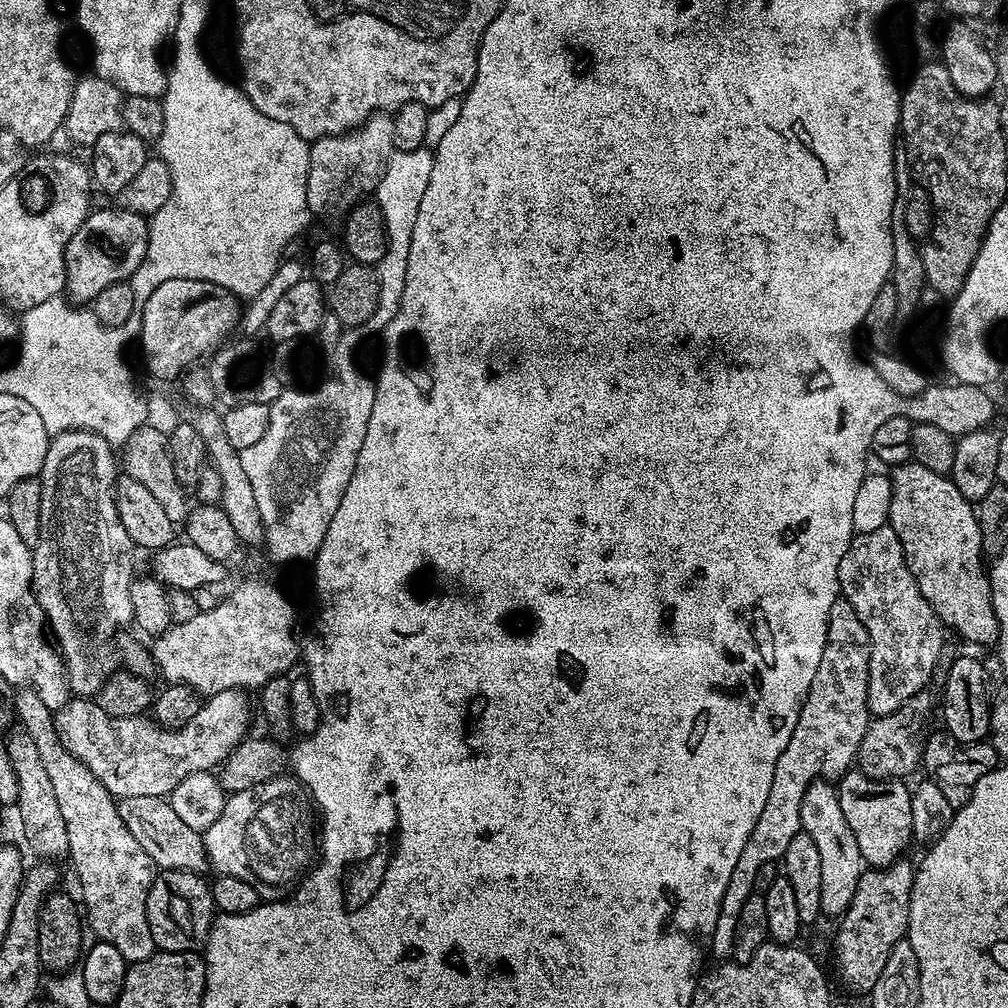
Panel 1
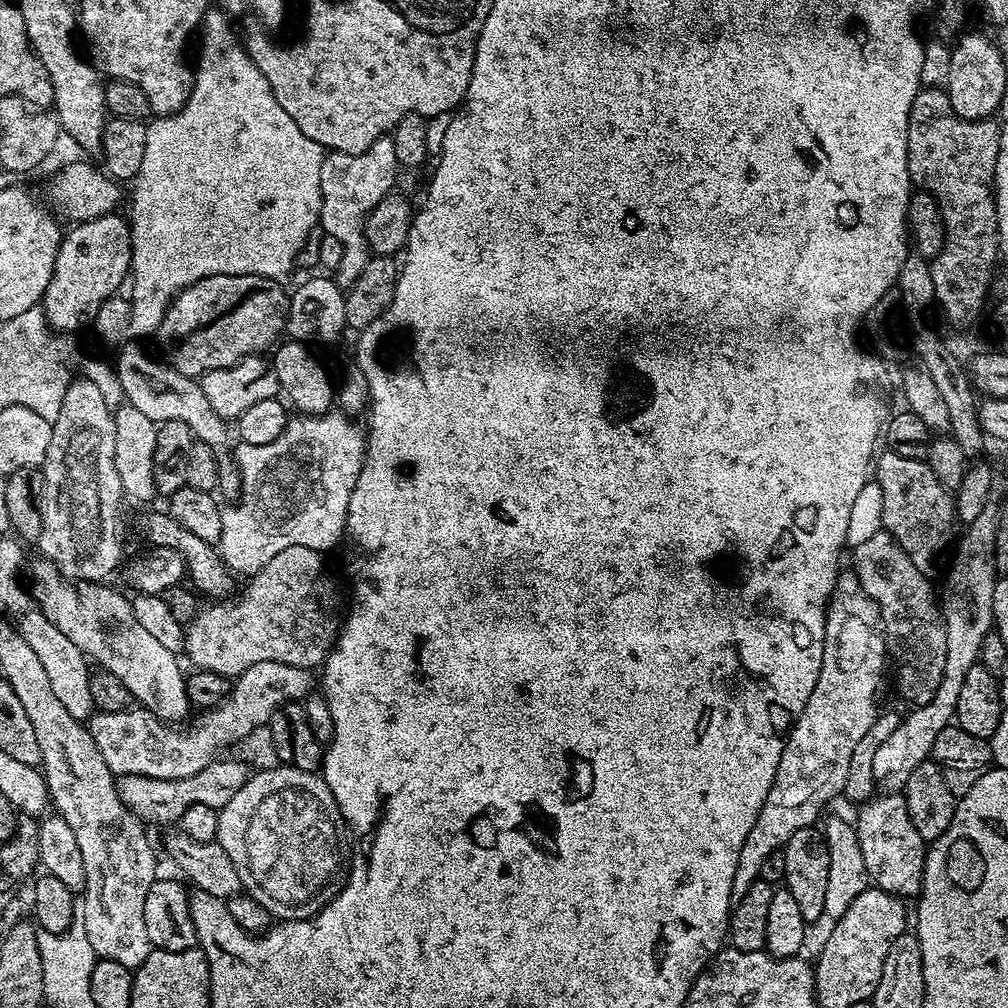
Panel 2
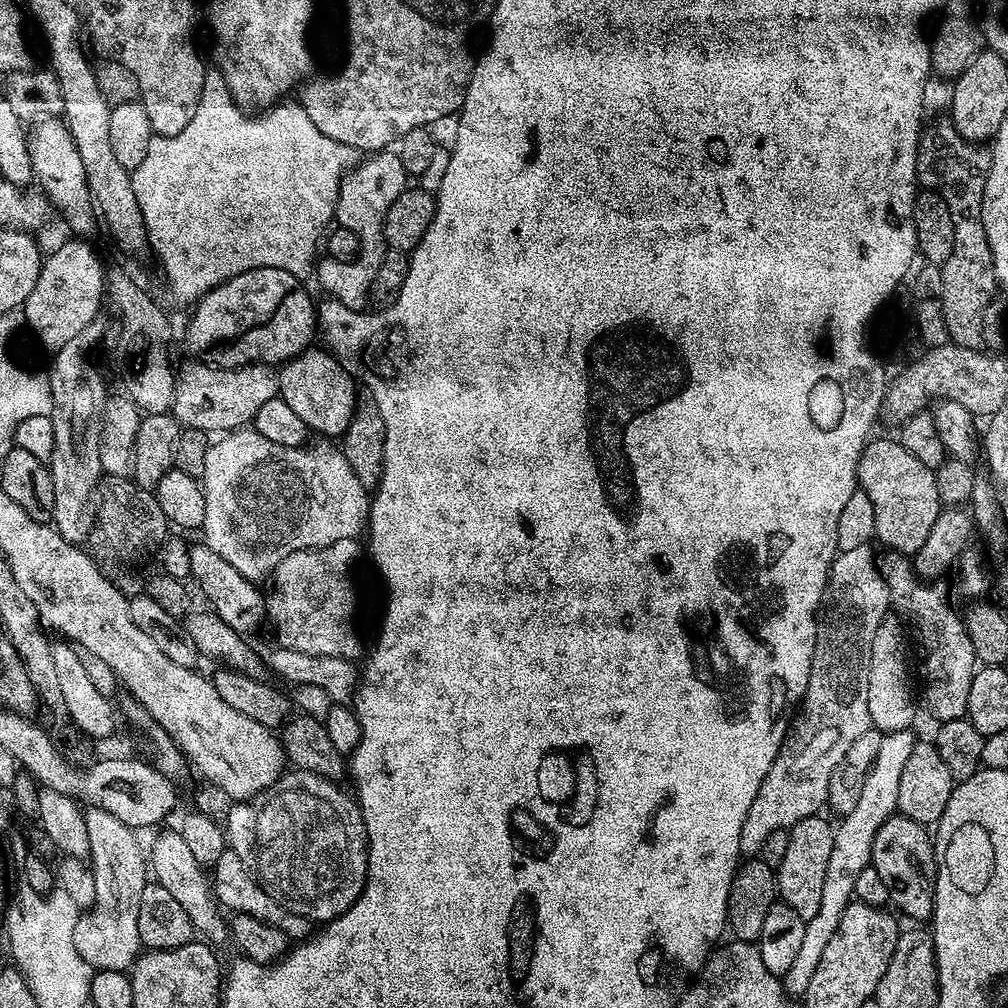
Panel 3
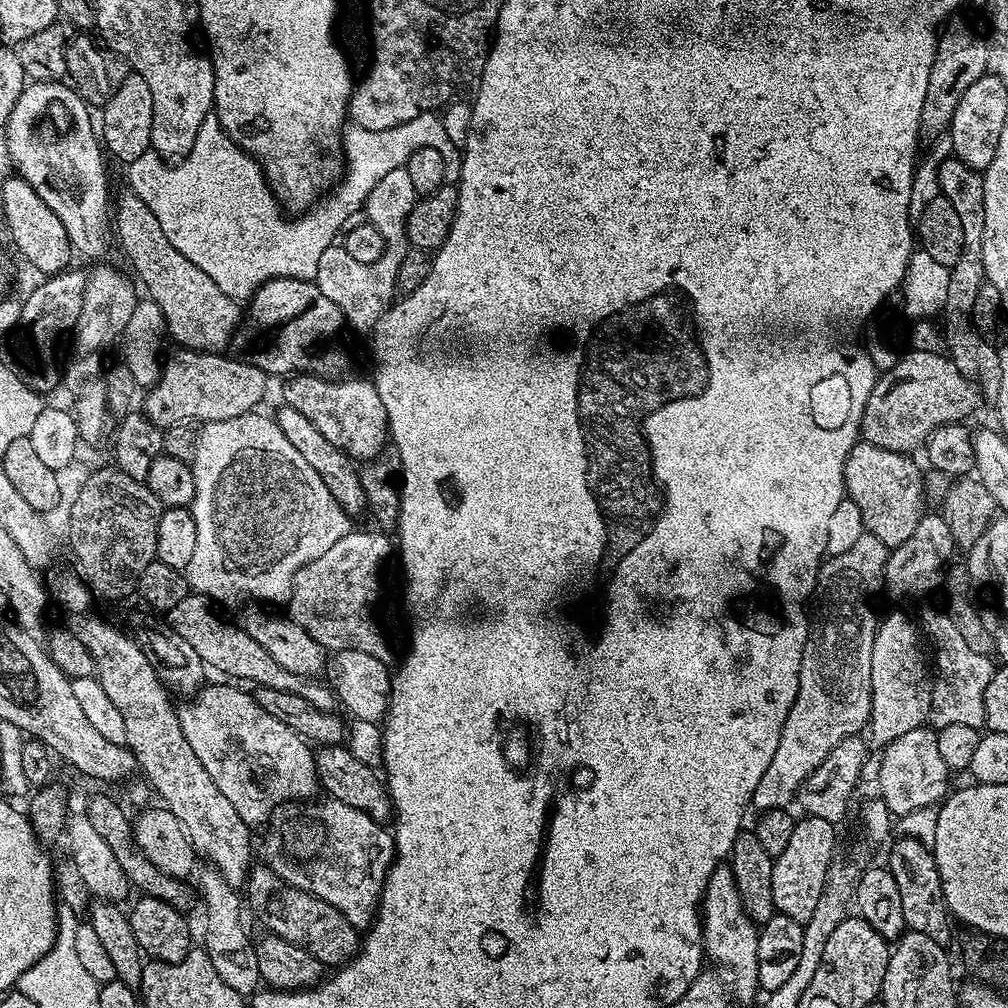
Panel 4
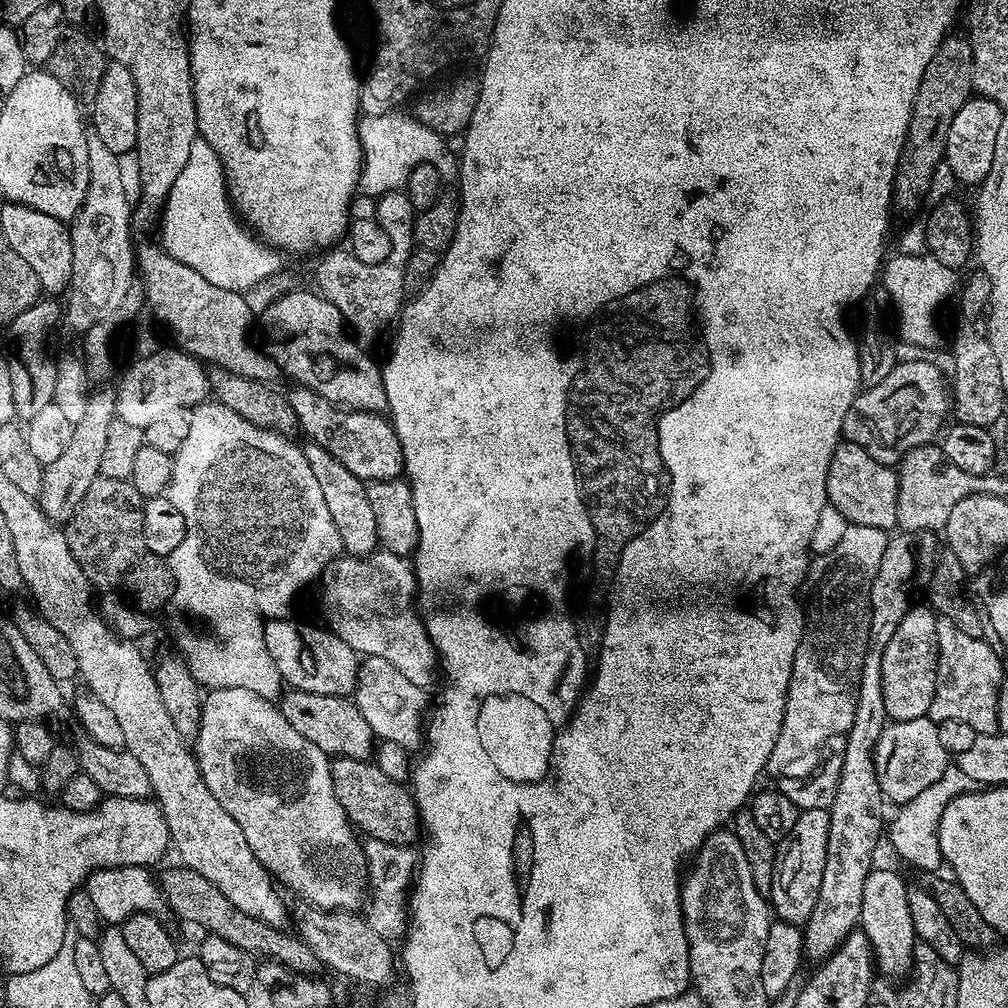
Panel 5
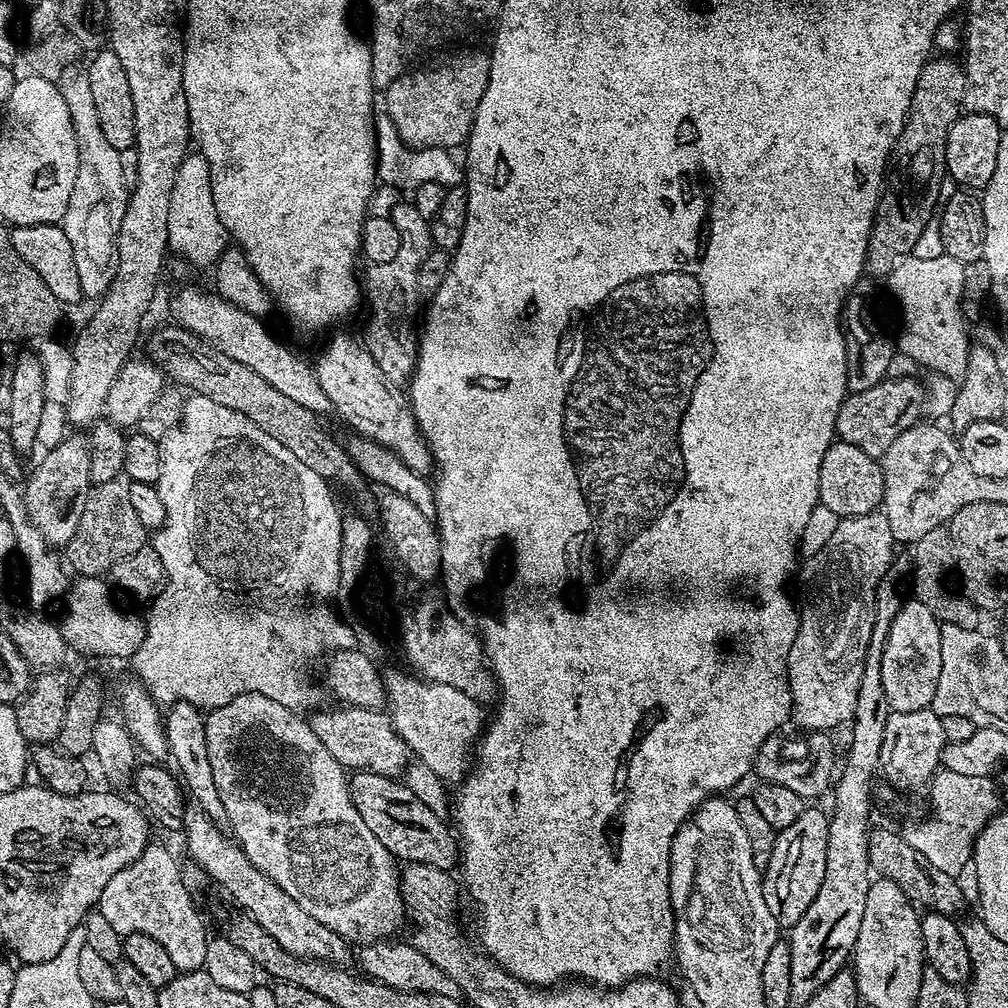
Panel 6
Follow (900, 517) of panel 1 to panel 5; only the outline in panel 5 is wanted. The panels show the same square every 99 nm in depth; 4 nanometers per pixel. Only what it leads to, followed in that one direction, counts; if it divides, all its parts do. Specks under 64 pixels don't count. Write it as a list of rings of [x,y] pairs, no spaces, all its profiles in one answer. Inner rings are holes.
[[[837,444],[828,467],[828,502],[853,524],[892,530],[898,524],[900,477],[895,467],[887,468],[880,460],[857,444]]]

